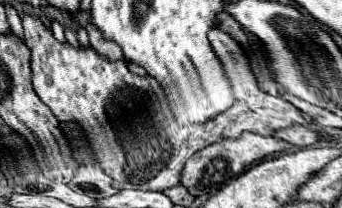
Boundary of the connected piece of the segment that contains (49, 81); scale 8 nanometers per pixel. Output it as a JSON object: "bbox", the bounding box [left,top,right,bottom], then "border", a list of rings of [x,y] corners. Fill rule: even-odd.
{"bbox":[22,16,306,192],"border":[[[22,16],[22,24],[24,40],[30,48],[32,84],[38,98],[52,110],[52,114],[62,124],[74,122],[84,130],[98,164],[106,174],[112,176],[114,188],[162,192],[180,182],[186,160],[208,144],[214,144],[222,138],[238,138],[238,134],[242,132],[274,134],[276,130],[286,128],[294,122],[306,124],[298,108],[294,108],[286,100],[276,98],[282,98],[279,90],[268,96],[268,92],[258,88],[256,78],[250,70],[252,64],[246,62],[246,54],[242,52],[240,44],[218,28],[210,30],[208,38],[226,70],[226,76],[230,78],[232,88],[238,88],[236,104],[206,124],[178,124],[174,122],[176,116],[172,116],[168,108],[162,86],[152,76],[132,74],[124,60],[108,62],[92,48],[72,48],[70,44],[56,42],[52,32],[34,16]],[[114,92],[116,102],[108,102]]]}

